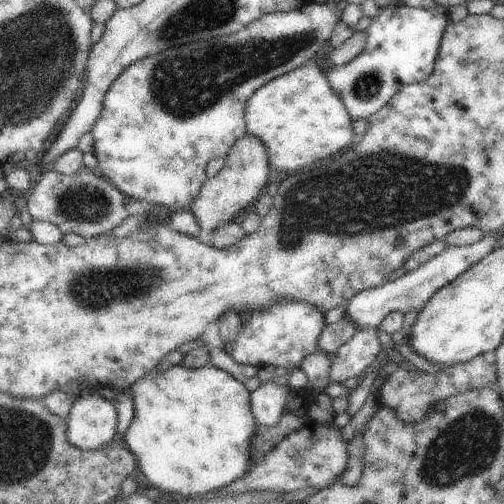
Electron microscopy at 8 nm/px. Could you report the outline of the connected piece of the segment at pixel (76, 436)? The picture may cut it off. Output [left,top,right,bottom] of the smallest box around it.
[65,392,118,451]

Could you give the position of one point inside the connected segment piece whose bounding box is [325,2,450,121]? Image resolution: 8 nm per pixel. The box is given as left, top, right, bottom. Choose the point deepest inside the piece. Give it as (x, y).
(402, 45)

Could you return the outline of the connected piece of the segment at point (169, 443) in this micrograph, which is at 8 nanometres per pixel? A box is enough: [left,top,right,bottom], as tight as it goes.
[124,365,260,498]

